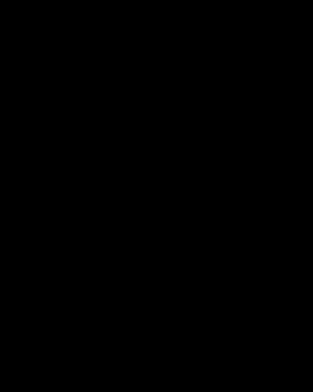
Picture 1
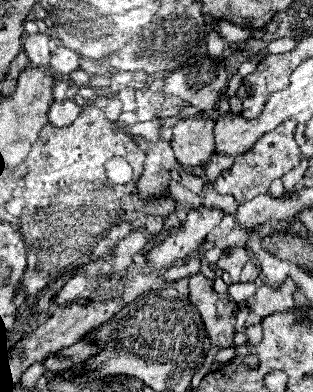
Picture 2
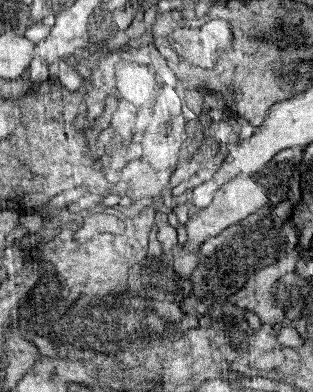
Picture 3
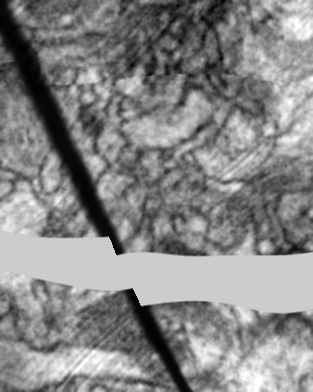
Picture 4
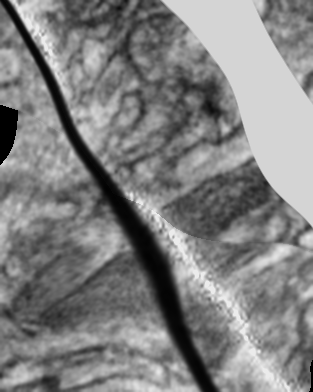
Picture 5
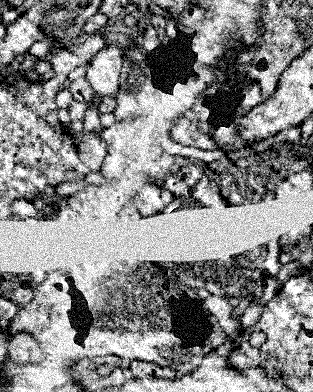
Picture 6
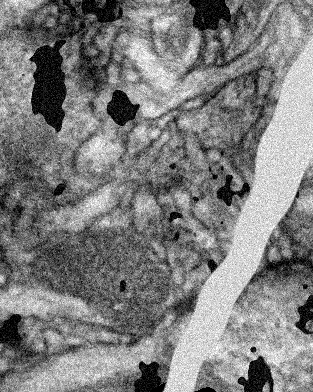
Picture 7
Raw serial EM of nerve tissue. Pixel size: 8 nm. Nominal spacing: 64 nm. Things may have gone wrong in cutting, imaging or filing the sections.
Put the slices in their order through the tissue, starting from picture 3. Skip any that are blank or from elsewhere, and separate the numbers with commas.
3, 5, 6, 4, 7, 2

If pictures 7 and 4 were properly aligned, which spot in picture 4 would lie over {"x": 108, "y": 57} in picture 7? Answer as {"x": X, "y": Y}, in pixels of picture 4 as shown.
{"x": 107, "y": 100}

